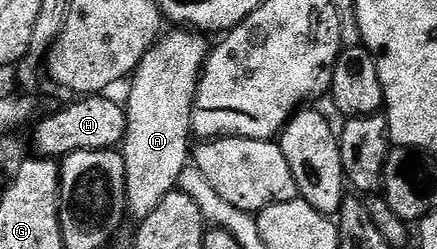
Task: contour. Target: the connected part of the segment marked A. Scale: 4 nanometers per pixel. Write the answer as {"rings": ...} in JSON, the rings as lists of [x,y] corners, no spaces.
{"rings":[[[182,28],[174,33],[164,35],[145,52],[136,68],[130,83],[128,100],[124,102],[127,114],[126,134],[122,141],[122,155],[126,166],[126,212],[133,221],[145,220],[162,202],[167,192],[176,188],[176,182],[184,167],[190,162],[190,144],[188,136],[192,132],[192,103],[196,97],[200,73],[207,60],[210,44],[203,35]]]}

